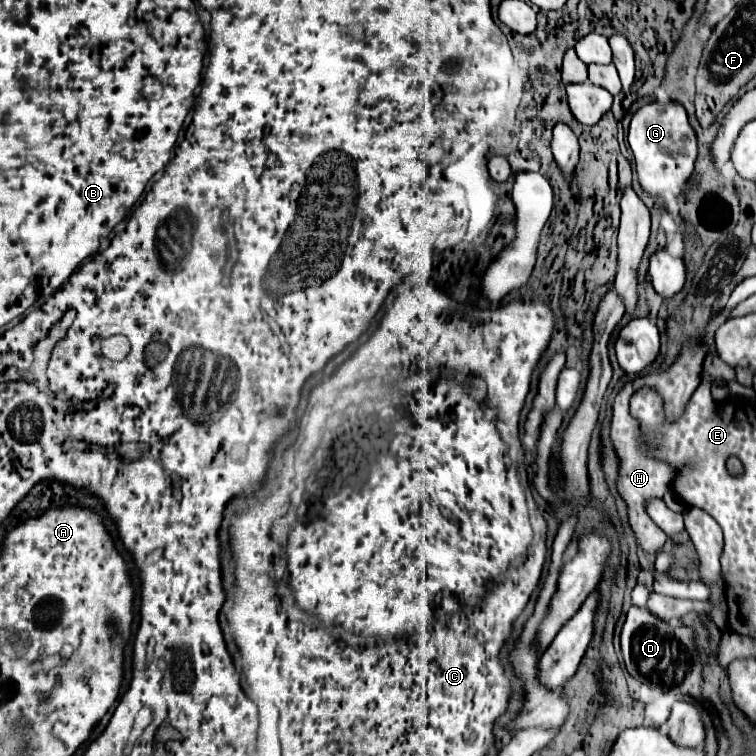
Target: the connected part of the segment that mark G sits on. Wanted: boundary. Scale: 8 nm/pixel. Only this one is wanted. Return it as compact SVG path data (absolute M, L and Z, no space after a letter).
M653 101L643 105L631 119L629 145L635 155L635 167L643 189L651 195L671 191L675 197L679 197L689 173L693 173L693 161L697 157L697 137L687 121L683 105L679 101Z

